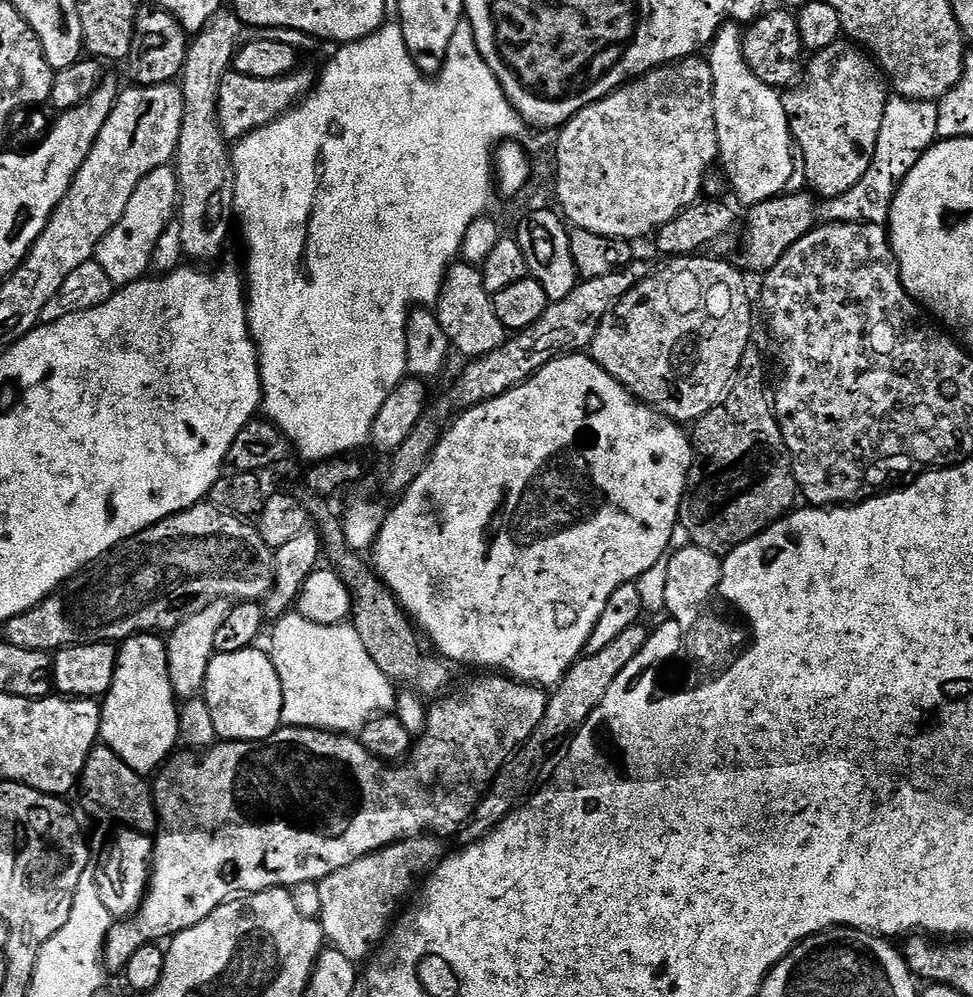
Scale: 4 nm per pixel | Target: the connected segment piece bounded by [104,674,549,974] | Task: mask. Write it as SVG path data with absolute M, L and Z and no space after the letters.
M503 674L476 675L480 676L474 677L469 684L462 685L453 696L445 695L433 703L437 703L433 708L427 709L426 727L422 735L413 743L406 759L397 764L382 761L374 754L367 752L363 743L355 735L321 732L318 728L289 728L287 726L282 726L277 732L270 734L270 738L217 742L211 748L201 752L184 750L181 751L181 756L173 755L154 776L156 779L156 784L154 780L154 801L158 817L158 831L154 836L152 875L148 877L147 892L140 908L134 915L113 923L112 929L108 932L108 940L104 943L105 969L109 973L123 973L124 968L130 962L130 957L134 955L134 950L138 950L144 944L167 941L182 930L190 930L190 926L198 926L198 922L202 922L202 918L209 916L218 905L241 894L264 892L268 888L292 890L295 889L295 884L308 884L311 880L313 882L322 881L334 870L342 870L342 866L350 866L350 862L362 858L367 852L385 848L386 845L393 844L395 840L405 840L408 836L431 834L437 838L455 837L472 817L476 803L488 791L492 777L503 768L504 763L519 749L520 745L528 741L530 734L534 734L538 722L542 720L542 714L546 712L549 698L549 693L543 687L522 684L519 680L512 679L511 676Z

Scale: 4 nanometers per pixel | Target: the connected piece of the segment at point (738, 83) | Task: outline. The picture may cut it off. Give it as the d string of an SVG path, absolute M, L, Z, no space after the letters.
M726 22L716 32L716 37L709 47L708 61L711 66L711 77L714 78L714 118L715 130L718 131L718 160L725 170L723 173L730 190L733 190L739 202L744 204L743 207L749 208L758 202L768 201L773 196L785 193L798 166L783 97L777 89L762 82L750 70L744 56L743 33L743 29L737 23Z

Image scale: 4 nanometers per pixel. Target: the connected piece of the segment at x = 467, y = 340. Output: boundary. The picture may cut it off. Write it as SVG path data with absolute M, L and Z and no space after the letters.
M453 262L444 271L444 281L434 305L436 321L442 326L449 345L456 348L464 358L475 358L482 354L490 354L502 346L506 339L506 330L502 322L498 322L498 314L494 314L492 297L483 286L483 274L479 267L465 262Z

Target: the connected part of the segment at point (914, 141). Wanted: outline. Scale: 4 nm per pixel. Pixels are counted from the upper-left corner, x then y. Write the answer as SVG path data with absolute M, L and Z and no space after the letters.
M897 95L891 97L883 112L882 127L878 132L874 158L866 174L846 194L819 201L816 205L817 221L885 225L889 207L906 174L917 164L921 154L931 148L938 138L938 108L939 105L935 101L908 100Z

